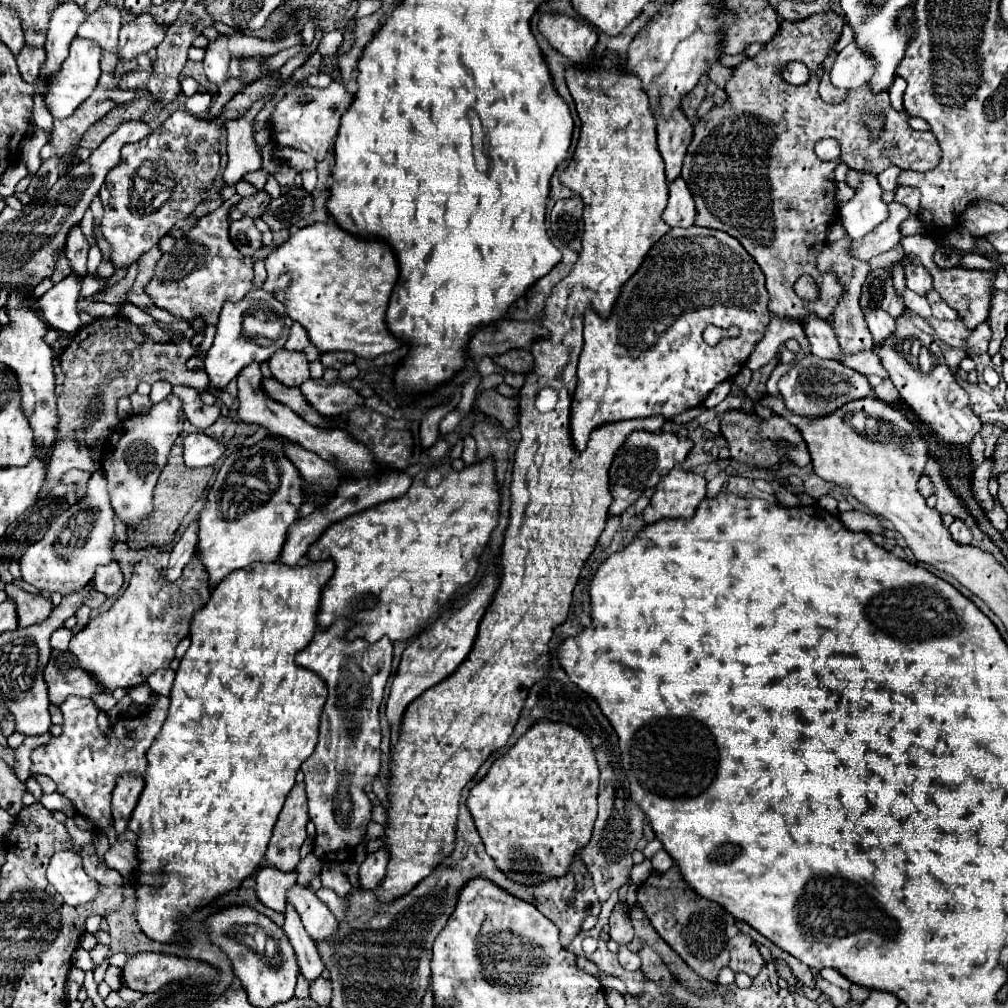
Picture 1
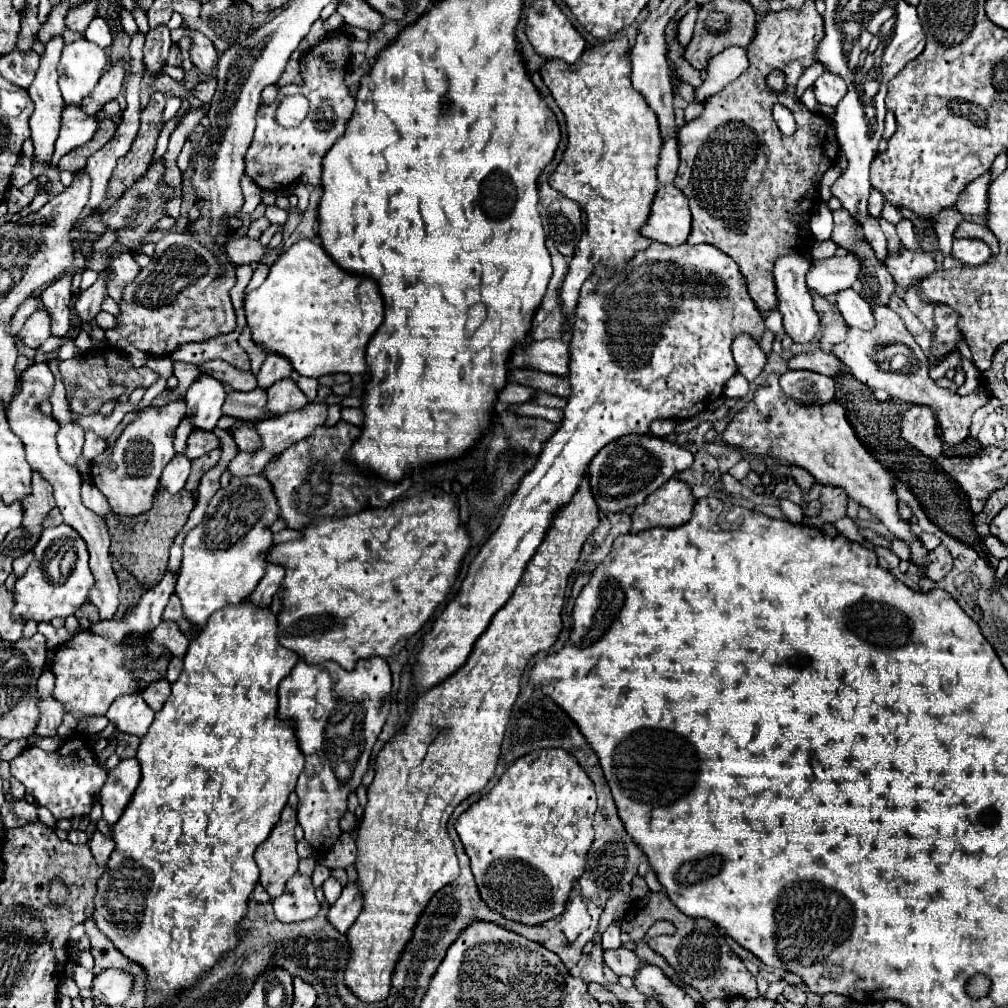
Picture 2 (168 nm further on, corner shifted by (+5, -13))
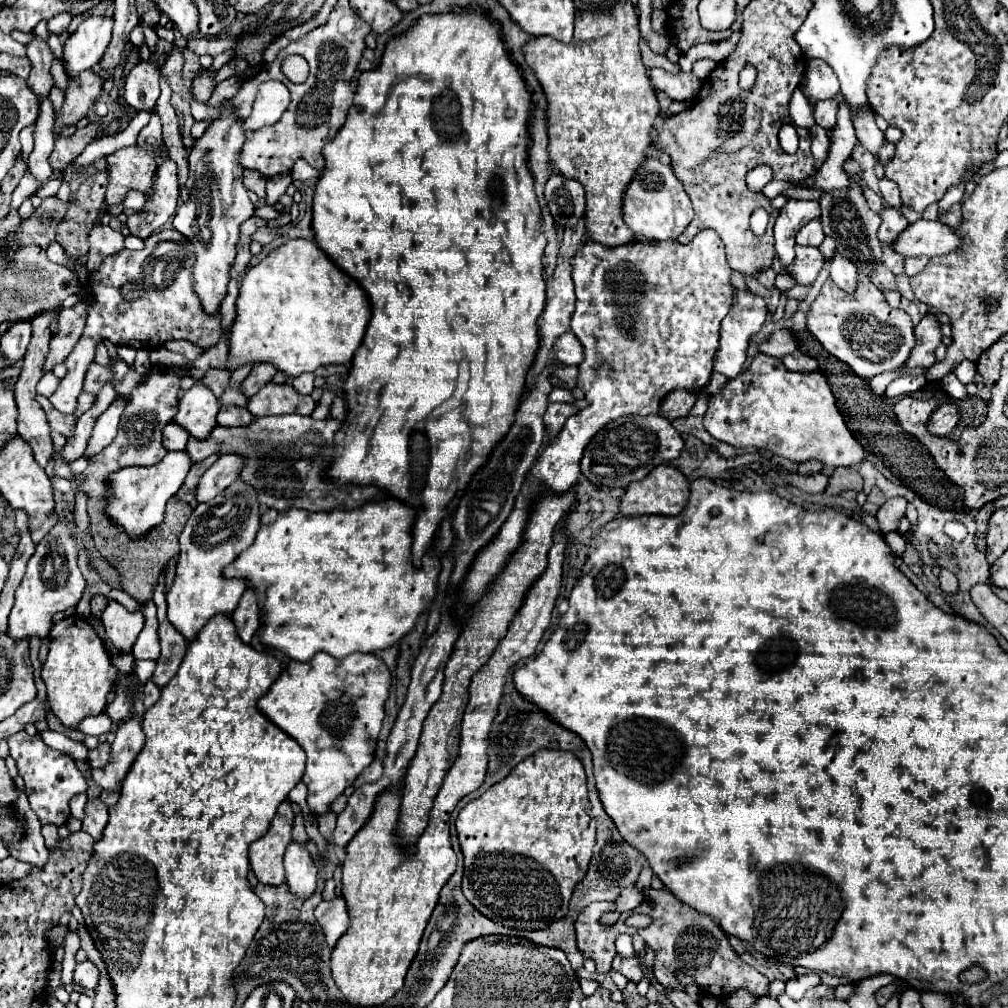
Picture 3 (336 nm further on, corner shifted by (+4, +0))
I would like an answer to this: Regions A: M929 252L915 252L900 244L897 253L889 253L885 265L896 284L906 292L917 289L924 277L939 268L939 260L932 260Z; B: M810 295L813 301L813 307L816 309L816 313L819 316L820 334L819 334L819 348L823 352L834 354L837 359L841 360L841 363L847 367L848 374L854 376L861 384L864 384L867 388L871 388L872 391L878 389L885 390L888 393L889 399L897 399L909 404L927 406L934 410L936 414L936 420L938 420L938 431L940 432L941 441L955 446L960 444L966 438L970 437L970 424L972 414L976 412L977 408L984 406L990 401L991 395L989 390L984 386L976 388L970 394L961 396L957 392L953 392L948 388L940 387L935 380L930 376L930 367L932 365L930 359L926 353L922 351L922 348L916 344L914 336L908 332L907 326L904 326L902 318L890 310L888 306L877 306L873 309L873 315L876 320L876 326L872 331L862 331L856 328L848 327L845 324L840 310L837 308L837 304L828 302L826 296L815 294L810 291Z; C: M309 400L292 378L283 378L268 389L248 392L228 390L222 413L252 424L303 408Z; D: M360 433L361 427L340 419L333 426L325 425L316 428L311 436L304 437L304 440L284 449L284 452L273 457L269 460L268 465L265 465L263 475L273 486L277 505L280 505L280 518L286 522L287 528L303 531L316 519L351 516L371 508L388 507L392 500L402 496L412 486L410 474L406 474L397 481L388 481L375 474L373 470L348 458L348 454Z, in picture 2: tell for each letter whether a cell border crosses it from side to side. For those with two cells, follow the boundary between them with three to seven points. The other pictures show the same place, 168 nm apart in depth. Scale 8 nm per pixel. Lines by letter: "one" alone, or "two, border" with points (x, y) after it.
A: one
B: two, border (849, 327), (844, 339), (831, 352)
C: two, border (267, 389), (266, 406), (275, 416)
D: one

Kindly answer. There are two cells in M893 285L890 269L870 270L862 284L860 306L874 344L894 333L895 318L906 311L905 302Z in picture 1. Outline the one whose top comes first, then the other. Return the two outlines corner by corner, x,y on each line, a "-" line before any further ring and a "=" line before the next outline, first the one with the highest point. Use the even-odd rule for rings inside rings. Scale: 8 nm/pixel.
890,269
870,270
867,279
862,284
860,306
863,309
881,308
891,317
897,318
898,315
904,314
906,308
902,295
895,289
=
864,308
862,310
866,327
873,336
874,344
881,344
886,336
894,333
895,318
881,308

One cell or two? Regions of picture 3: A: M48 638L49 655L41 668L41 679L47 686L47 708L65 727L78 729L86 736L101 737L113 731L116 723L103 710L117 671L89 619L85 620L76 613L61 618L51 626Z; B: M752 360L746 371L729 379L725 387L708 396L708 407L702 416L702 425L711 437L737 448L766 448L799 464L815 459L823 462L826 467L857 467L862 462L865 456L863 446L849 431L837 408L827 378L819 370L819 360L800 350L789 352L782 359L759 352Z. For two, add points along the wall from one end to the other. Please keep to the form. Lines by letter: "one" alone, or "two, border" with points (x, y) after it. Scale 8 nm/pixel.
A: two, border (103, 713), (86, 716), (77, 725), (78, 728)
B: two, border (782, 359), (783, 364), (790, 370), (801, 372), (818, 370)

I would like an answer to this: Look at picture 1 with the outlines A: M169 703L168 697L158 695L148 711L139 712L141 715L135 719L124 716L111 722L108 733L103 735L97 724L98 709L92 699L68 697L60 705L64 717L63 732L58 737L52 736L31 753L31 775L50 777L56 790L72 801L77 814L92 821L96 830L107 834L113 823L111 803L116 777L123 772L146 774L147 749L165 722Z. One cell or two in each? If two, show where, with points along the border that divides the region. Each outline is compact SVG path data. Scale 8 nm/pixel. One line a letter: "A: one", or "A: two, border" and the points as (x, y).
A: one

